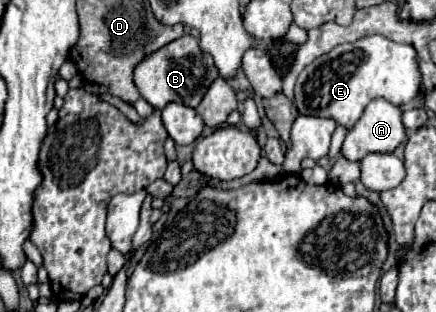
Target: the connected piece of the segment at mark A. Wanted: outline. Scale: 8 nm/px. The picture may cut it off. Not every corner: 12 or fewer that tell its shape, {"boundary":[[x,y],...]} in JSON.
{"boundary":[[374,98],[346,134],[342,154],[358,162],[394,152],[406,138],[402,110]]}

